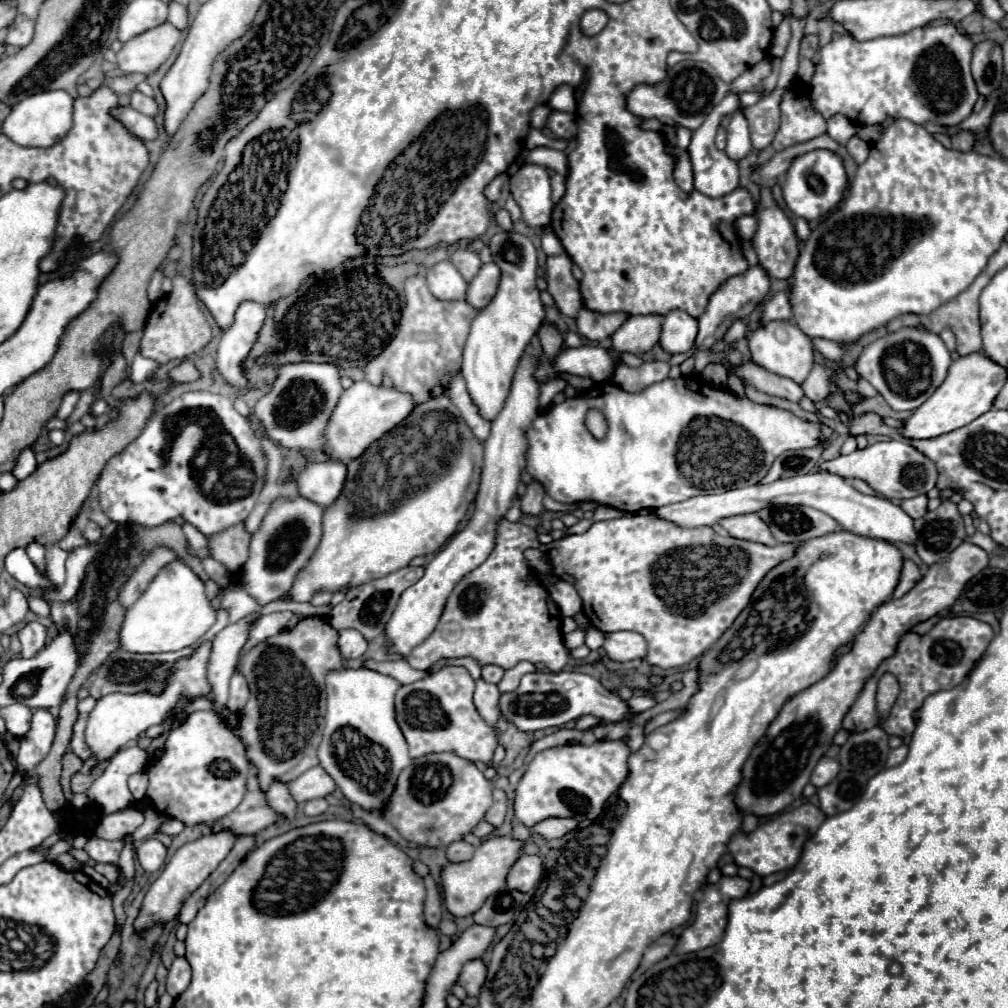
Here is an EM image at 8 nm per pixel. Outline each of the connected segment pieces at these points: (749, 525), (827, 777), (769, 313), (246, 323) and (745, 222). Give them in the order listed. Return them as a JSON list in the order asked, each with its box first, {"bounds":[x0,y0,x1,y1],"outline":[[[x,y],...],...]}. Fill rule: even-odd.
[{"bounds":[718,513,776,545],"outline":[[[756,513],[724,517],[718,523],[730,533],[730,537],[748,539],[748,541],[756,541],[756,543],[764,543],[764,545],[776,545],[776,539],[768,531],[768,525]]]},{"bounds":[812,757,840,787],"outline":[[[822,757],[816,765],[816,769],[812,771],[812,785],[814,787],[824,787],[828,785],[840,771],[840,763],[836,759],[830,759],[830,757]]]},{"bounds":[762,291,794,323],"outline":[[[778,291],[772,295],[770,301],[766,301],[762,323],[774,321],[774,319],[792,319],[792,311],[794,311],[794,305],[790,301],[790,291]]]},{"bounds":[216,303,266,389],"outline":[[[242,303],[234,325],[222,333],[218,343],[216,369],[224,377],[224,381],[238,389],[248,389],[246,377],[246,359],[258,341],[258,335],[264,327],[266,309],[258,303]]]},{"bounds":[734,215,756,241],"outline":[[[754,215],[738,217],[738,219],[734,221],[734,229],[736,229],[736,233],[738,233],[740,239],[750,241],[752,235],[754,235],[754,231],[756,231],[756,217],[754,217]]]}]

